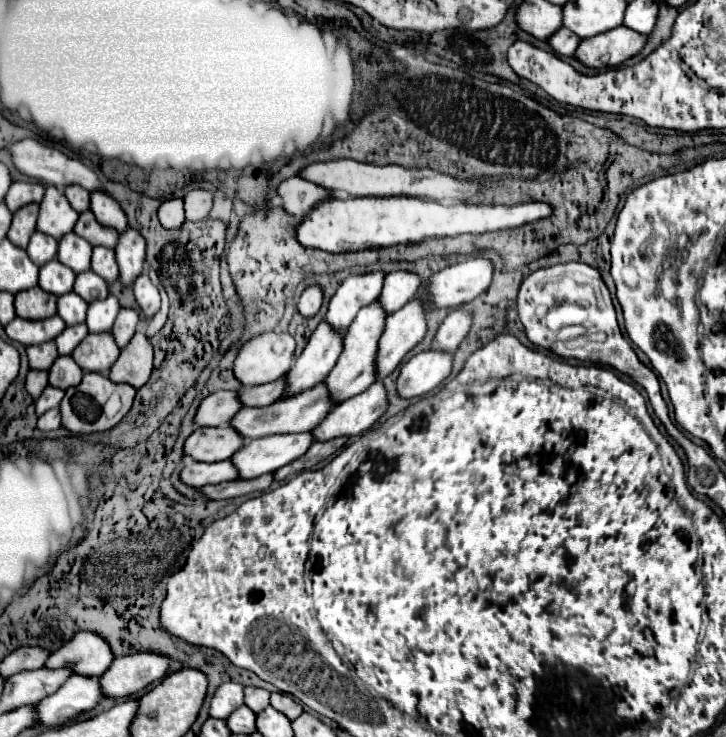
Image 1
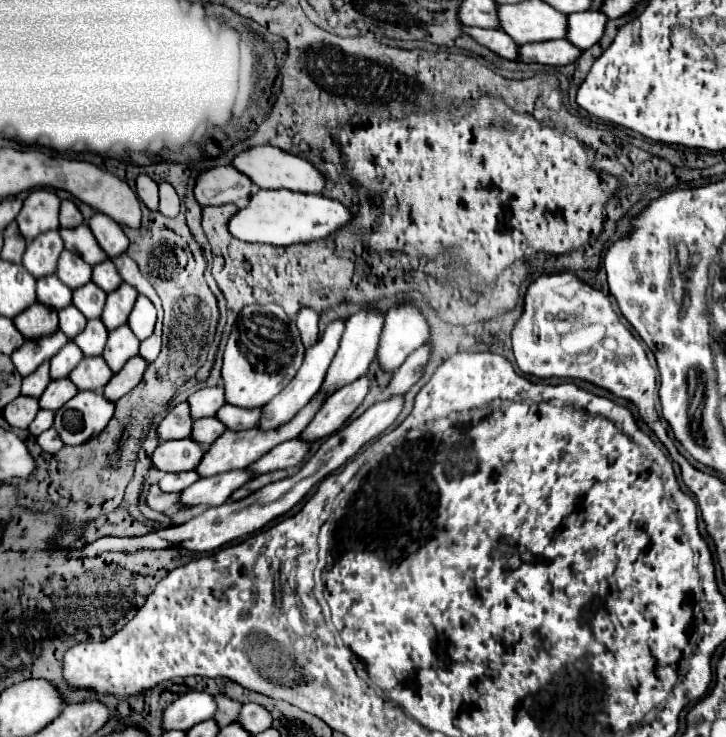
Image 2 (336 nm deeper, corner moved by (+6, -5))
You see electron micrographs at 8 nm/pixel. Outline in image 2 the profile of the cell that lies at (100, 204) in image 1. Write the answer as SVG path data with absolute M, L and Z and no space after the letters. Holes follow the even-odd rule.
M94 213L88 219L88 227L92 229L96 241L108 253L108 257L116 257L128 249L128 237L112 217L104 213Z

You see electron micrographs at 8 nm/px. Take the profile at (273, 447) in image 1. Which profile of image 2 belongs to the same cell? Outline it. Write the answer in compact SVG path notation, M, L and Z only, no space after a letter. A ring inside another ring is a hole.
M248 467L212 475L210 479L198 479L194 485L186 487L180 493L180 501L188 507L216 507L222 505L236 489L246 485L250 479L254 479L254 475L252 471L248 471Z

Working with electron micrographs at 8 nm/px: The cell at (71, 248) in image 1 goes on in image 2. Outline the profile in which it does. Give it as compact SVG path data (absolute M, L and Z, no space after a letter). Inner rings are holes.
M62 251L60 259L58 259L58 269L56 275L70 287L70 289L78 289L82 285L86 285L92 277L92 267L88 267L88 263L84 263L80 259L80 255L72 253L72 251Z

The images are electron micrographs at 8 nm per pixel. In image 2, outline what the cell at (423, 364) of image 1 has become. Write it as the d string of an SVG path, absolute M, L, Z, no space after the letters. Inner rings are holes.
M394 395L386 401L374 403L372 407L368 407L358 419L354 419L350 425L346 425L344 429L336 431L334 435L330 435L320 449L308 459L308 463L292 477L286 477L284 481L266 485L264 489L254 491L252 495L248 495L242 501L232 501L232 503L224 503L220 507L212 507L206 509L204 513L196 515L194 519L190 519L184 525L174 525L174 527L160 527L158 531L152 531L144 537L138 539L120 539L120 537L102 537L86 547L82 547L76 557L92 557L92 555L100 555L104 551L138 551L138 549L164 549L164 547L182 547L182 549L190 549L190 551L214 551L218 547L222 547L228 541L234 541L242 535L254 533L258 529L262 529L266 523L270 523L272 519L276 519L278 515L284 515L286 511L290 511L298 501L302 501L308 491L318 485L326 475L330 475L332 471L336 471L340 465L344 465L350 457L354 457L362 445L366 445L368 441L372 441L374 437L378 437L382 431L386 431L396 417L400 415L404 407L404 395Z

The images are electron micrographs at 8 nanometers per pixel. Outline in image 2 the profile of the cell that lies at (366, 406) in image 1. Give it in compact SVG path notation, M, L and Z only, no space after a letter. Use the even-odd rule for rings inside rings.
M296 437L290 441L284 441L276 445L272 451L268 451L264 457L260 457L256 463L250 465L250 469L256 475L262 475L266 471L276 471L276 469L288 469L296 467L302 463L302 459L308 455L312 443L306 443L306 439Z

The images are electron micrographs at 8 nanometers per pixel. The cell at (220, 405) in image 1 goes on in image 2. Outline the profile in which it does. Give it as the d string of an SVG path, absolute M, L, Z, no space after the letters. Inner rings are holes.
M180 403L176 405L160 423L158 435L160 441L170 441L170 439L186 439L192 435L192 425L194 419L190 417L190 405Z

